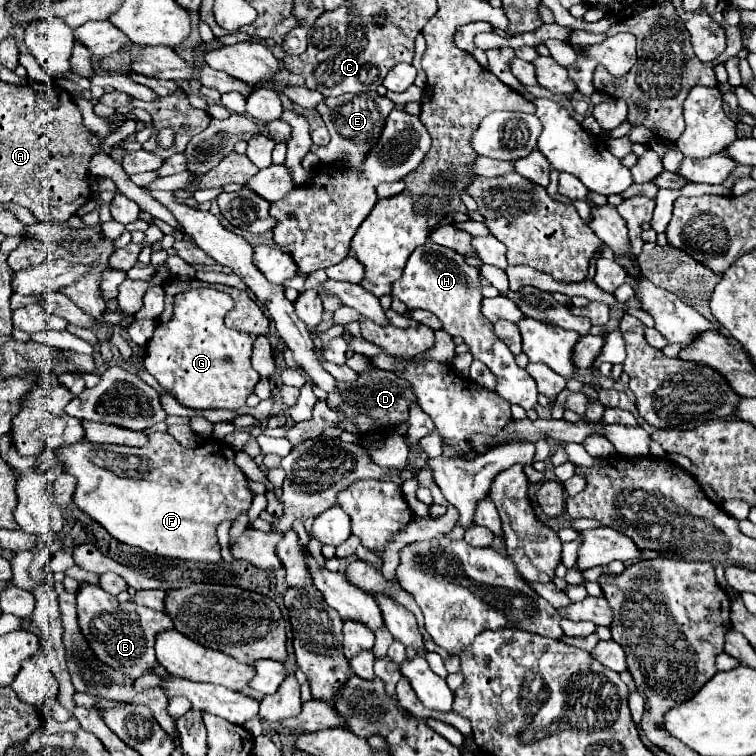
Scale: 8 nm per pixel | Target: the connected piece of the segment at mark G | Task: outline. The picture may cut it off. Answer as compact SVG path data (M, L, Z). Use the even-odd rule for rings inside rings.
M212 286L176 294L170 322L158 324L146 344L146 370L186 408L240 408L260 380L250 364L254 338L224 326L224 316L233 305L226 292Z

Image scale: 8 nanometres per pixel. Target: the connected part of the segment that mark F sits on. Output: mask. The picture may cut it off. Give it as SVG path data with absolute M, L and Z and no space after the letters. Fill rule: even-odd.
M152 432L148 446L130 448L116 444L78 442L76 446L64 446L64 450L44 450L38 456L34 470L48 472L54 464L60 464L64 472L76 478L74 502L84 514L98 522L112 538L122 544L142 548L150 554L196 560L196 562L220 562L220 544L216 538L216 526L222 520L236 520L240 512L250 508L252 492L248 490L246 474L234 464L234 450L224 442L206 442L194 450L180 446L166 432Z

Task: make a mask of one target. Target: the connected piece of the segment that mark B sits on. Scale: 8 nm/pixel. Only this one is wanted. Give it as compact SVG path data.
M80 584L76 592L78 602L78 622L82 628L82 634L90 642L90 648L94 654L108 666L116 670L124 670L130 678L140 678L150 668L158 666L156 654L154 654L154 640L160 630L172 630L172 620L166 612L158 612L152 608L144 608L128 602L118 602L116 596L104 592L100 586L94 584Z

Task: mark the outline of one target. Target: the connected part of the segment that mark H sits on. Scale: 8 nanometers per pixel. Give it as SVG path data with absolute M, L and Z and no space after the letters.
M426 242L424 246L416 248L412 256L408 258L404 274L392 286L392 294L398 296L406 304L408 310L422 308L436 314L450 336L462 336L464 342L470 346L470 354L476 360L484 362L490 368L490 372L496 376L494 392L498 396L502 396L510 404L522 406L524 410L536 408L538 390L536 390L534 378L514 362L512 352L492 332L492 322L488 322L480 314L482 286L478 278L480 278L480 272L468 266L462 254L448 250L444 246L438 246L434 242Z

